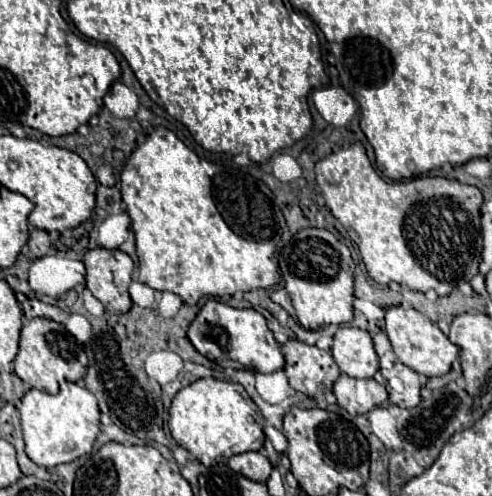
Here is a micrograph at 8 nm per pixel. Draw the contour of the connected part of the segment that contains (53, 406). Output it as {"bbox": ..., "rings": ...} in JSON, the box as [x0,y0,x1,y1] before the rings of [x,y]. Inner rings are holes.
{"bbox":[20,382,100,466],"rings":[[[62,382],[58,394],[28,390],[20,406],[26,454],[38,466],[56,466],[90,454],[100,432],[100,410],[92,392],[74,382]]]}

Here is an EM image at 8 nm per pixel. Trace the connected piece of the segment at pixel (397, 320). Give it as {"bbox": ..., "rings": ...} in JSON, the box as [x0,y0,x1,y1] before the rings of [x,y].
{"bbox":[386,306,460,376],"rings":[[[392,306],[386,312],[386,334],[392,342],[392,350],[396,358],[406,364],[408,368],[416,370],[418,374],[424,376],[444,376],[450,368],[452,362],[458,358],[460,348],[448,340],[448,336],[430,322],[428,316],[420,314],[414,308],[404,308],[404,306]]]}

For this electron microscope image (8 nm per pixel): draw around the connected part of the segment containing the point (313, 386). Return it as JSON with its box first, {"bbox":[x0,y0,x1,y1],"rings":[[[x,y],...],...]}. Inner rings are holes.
{"bbox":[282,340,340,398],"rings":[[[288,340],[282,344],[282,354],[286,358],[284,372],[296,392],[310,398],[322,398],[326,392],[332,392],[340,368],[330,352],[300,340]]]}

